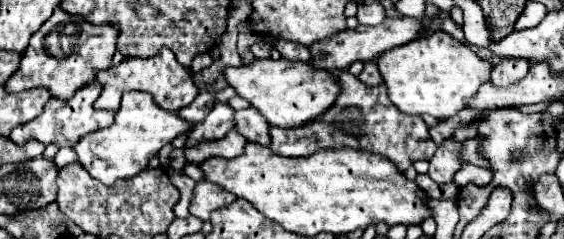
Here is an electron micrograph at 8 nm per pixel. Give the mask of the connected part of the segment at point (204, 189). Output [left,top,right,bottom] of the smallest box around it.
[191,181,237,221]

